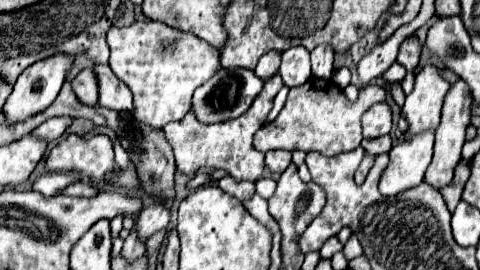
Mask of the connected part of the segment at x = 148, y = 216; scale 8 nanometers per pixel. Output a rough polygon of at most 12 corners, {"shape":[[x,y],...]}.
{"shape":[[163,204],[141,210],[135,224],[139,240],[167,228],[169,210]]}

